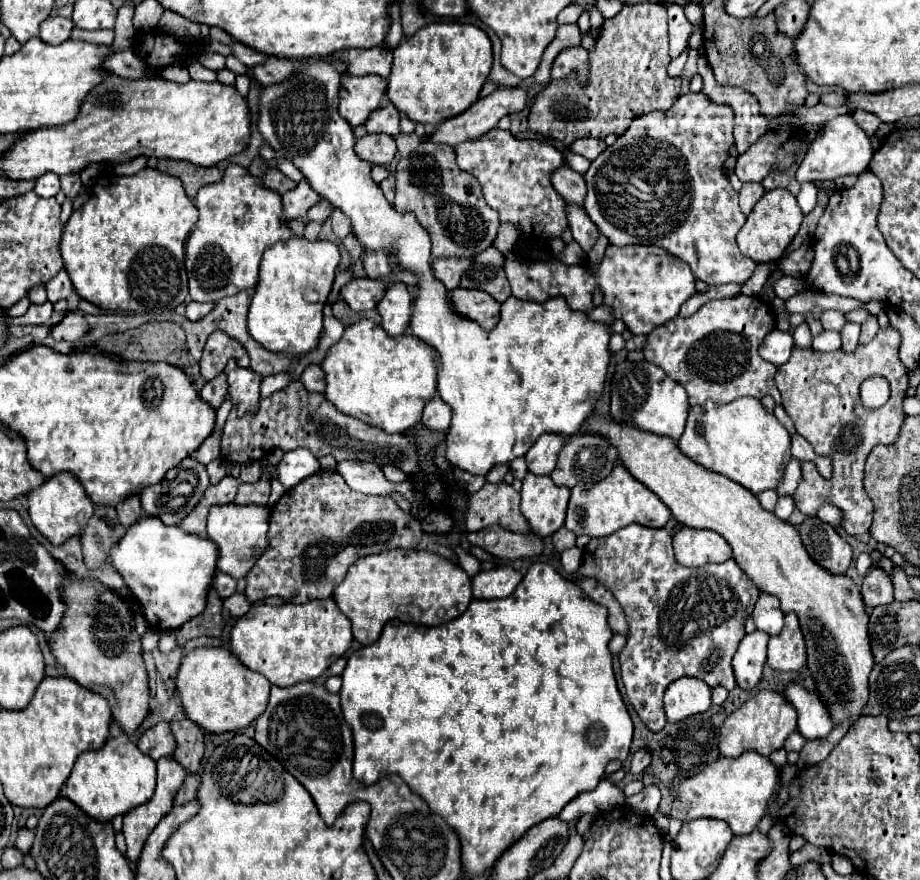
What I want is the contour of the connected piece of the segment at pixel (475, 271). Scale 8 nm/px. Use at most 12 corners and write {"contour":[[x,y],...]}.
{"contour":[[470,265],[460,287],[486,291],[500,303],[510,295],[504,269]]}

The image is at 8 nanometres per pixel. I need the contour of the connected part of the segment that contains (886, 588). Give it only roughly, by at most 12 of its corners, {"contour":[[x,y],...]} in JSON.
{"contour":[[876,567],[864,577],[862,599],[866,605],[894,601],[892,583]]}

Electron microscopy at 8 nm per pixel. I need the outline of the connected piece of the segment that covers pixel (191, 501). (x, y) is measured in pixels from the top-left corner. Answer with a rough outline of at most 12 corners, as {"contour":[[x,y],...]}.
{"contour":[[194,457],[140,495],[146,515],[178,525],[208,483]]}

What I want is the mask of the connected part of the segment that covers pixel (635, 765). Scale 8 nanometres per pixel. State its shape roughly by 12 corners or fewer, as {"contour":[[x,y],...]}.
{"contour":[[640,749],[632,755],[630,773],[644,773],[650,765],[650,751]]}

